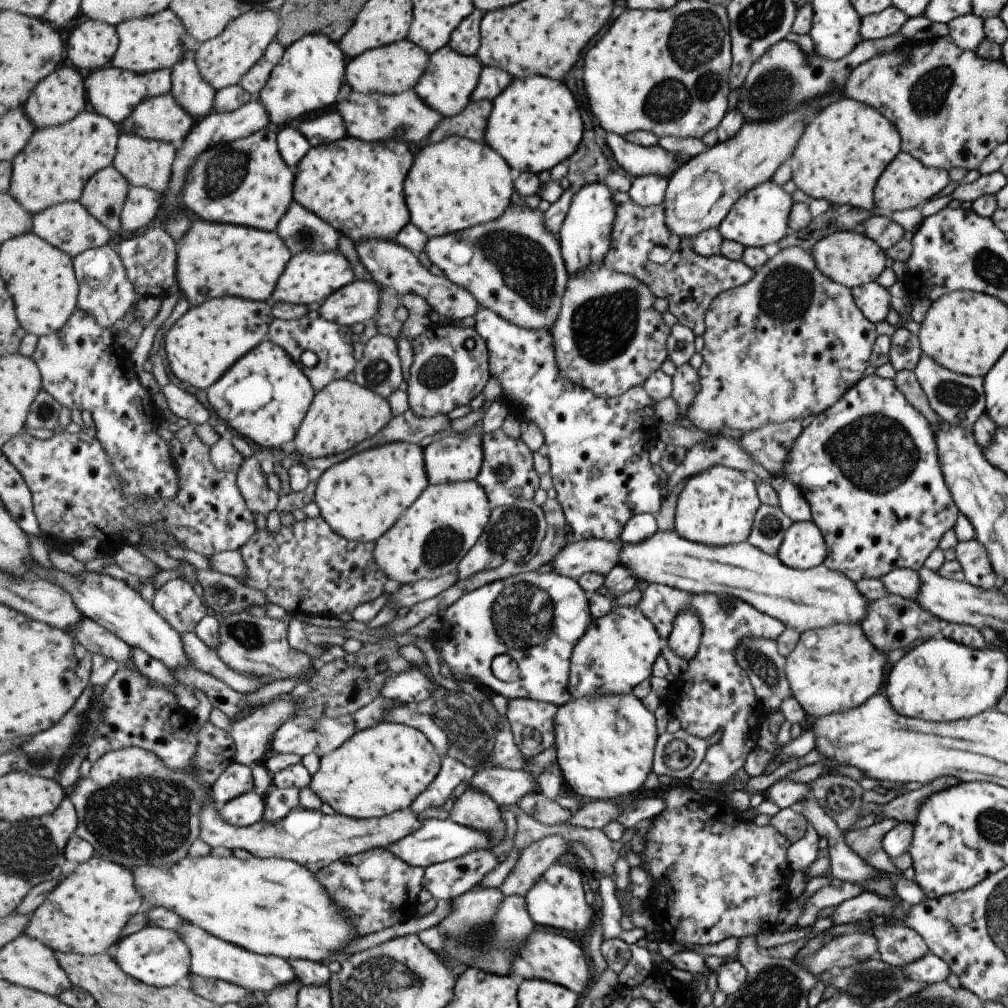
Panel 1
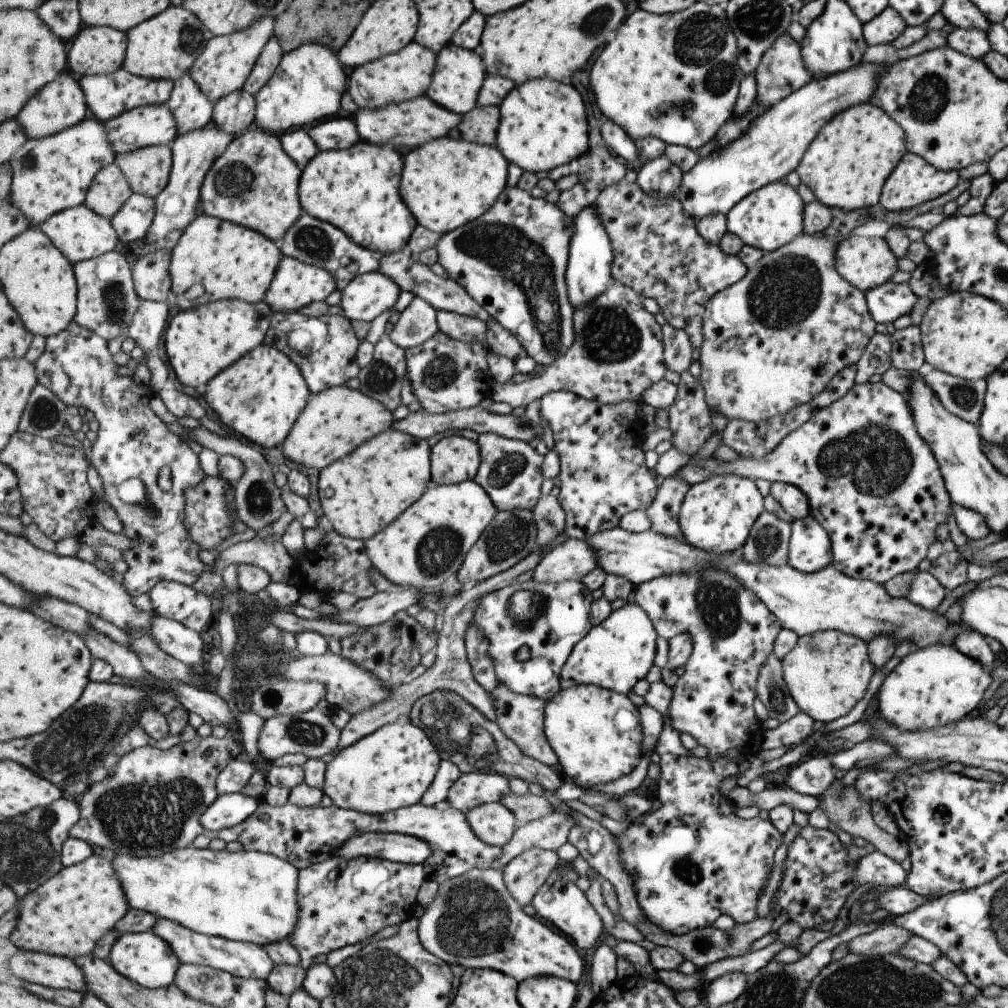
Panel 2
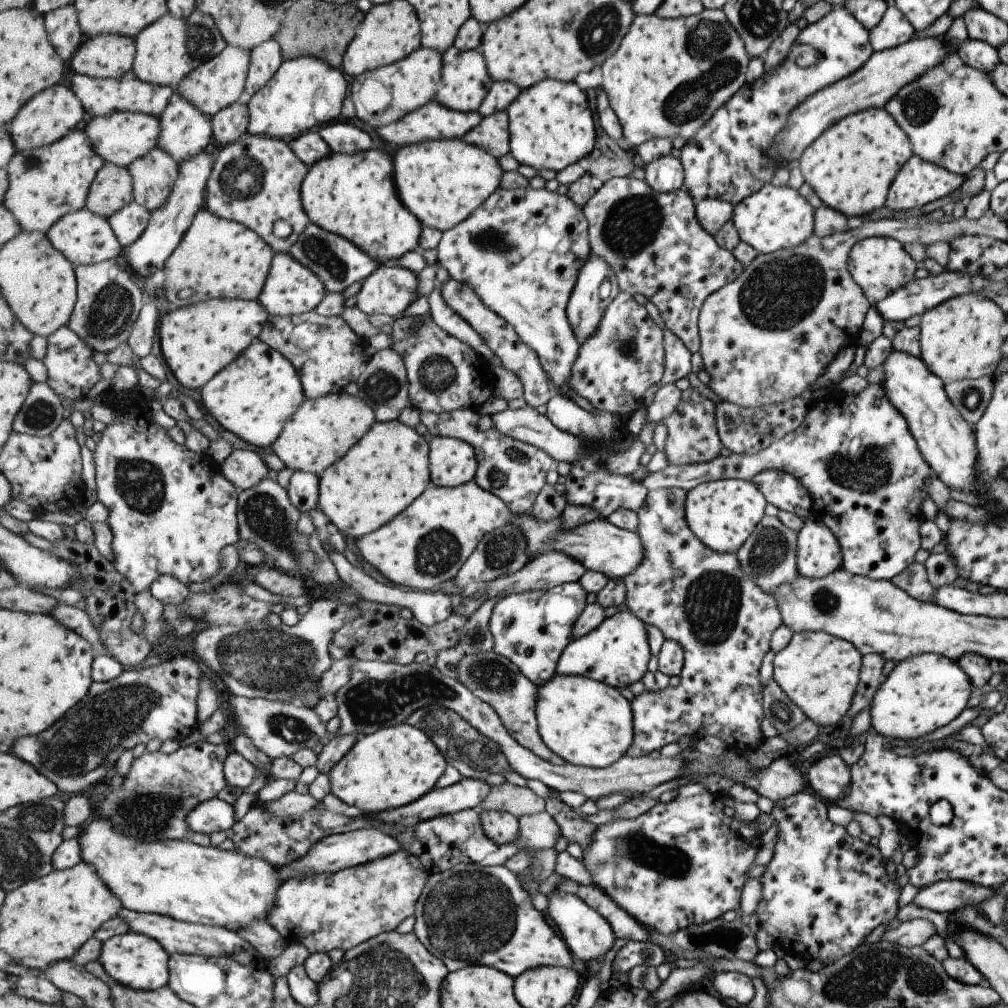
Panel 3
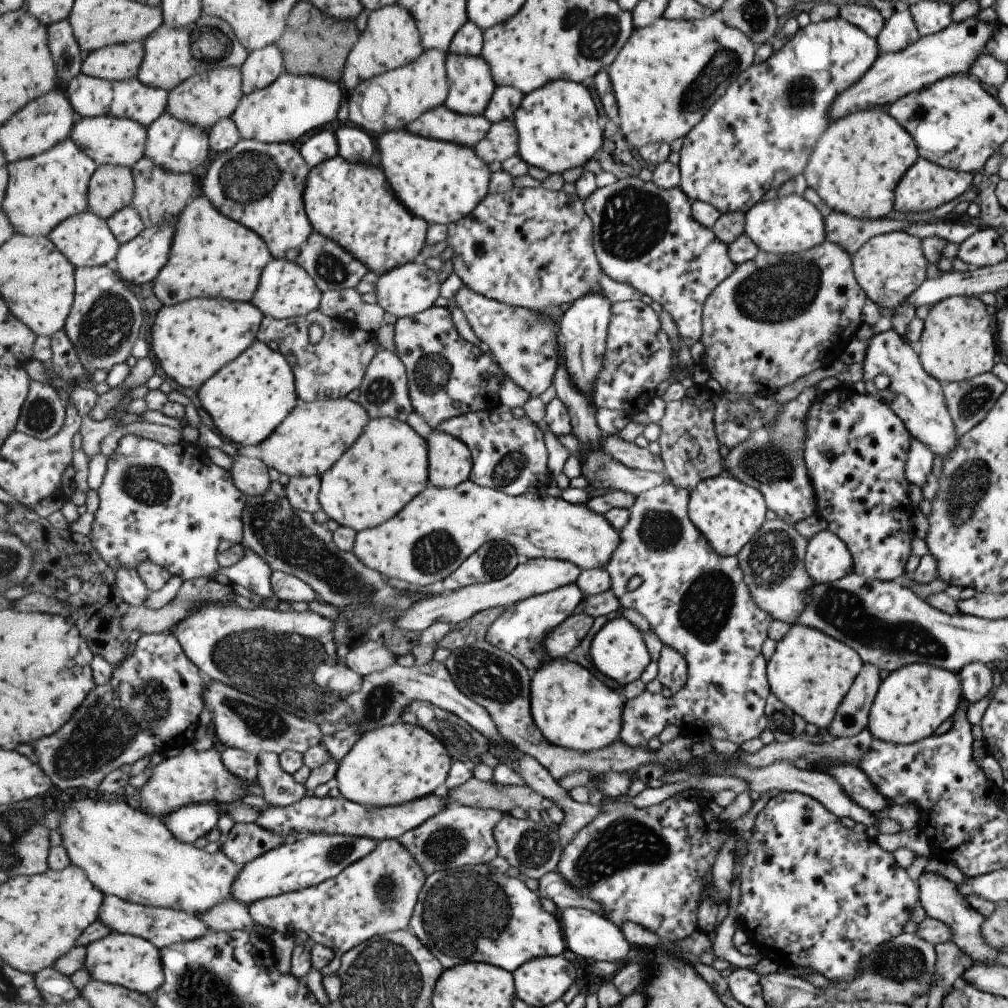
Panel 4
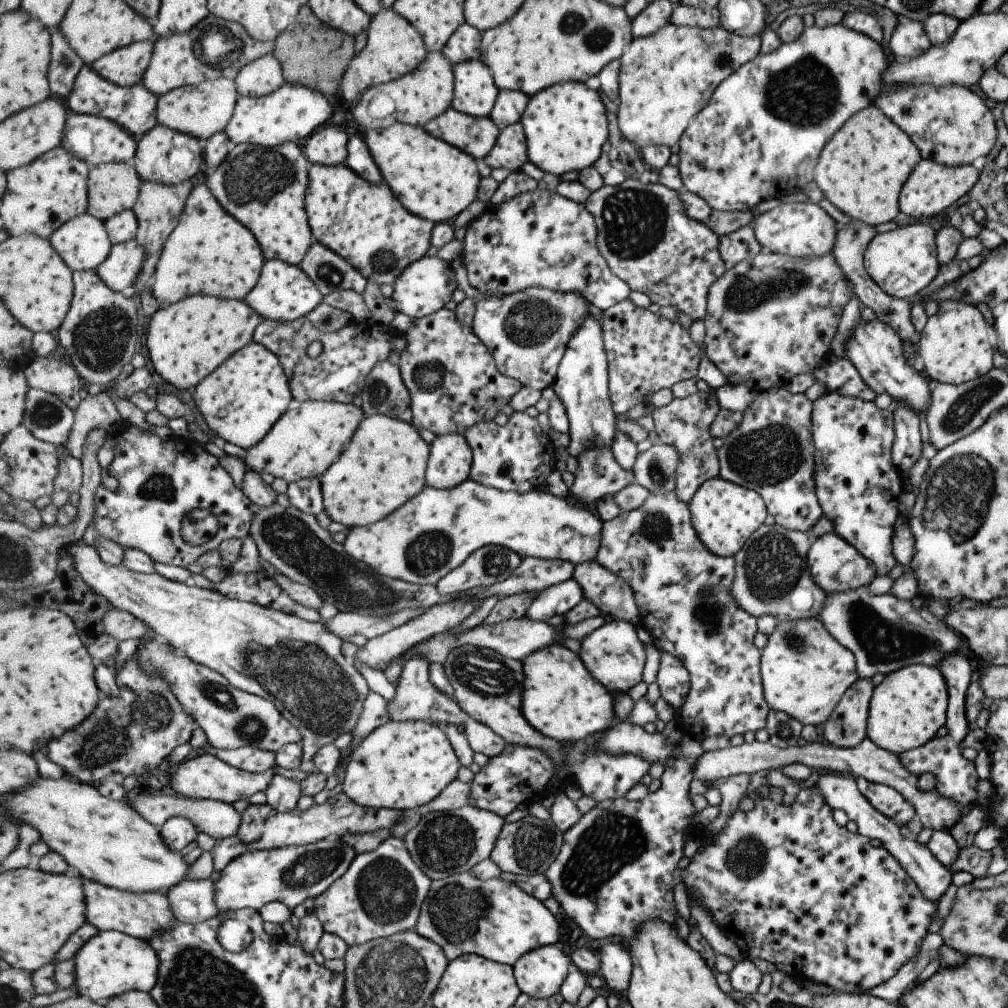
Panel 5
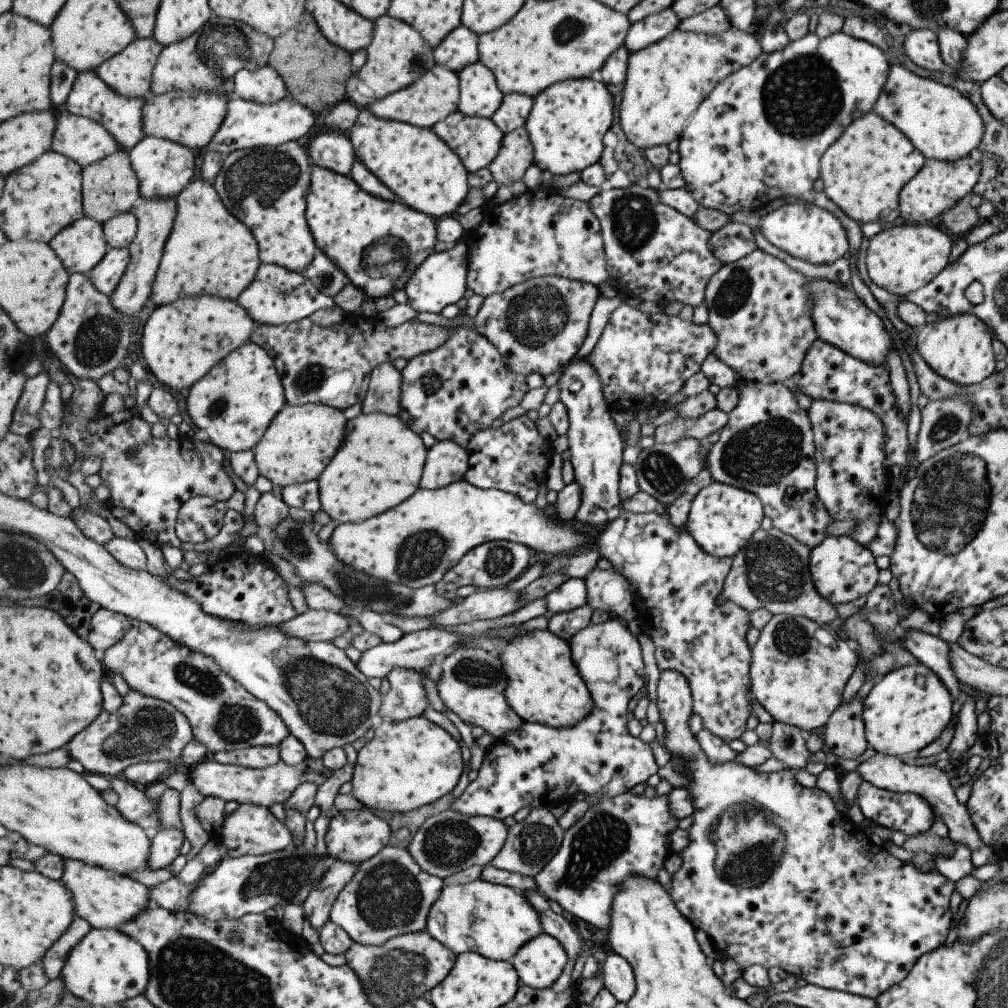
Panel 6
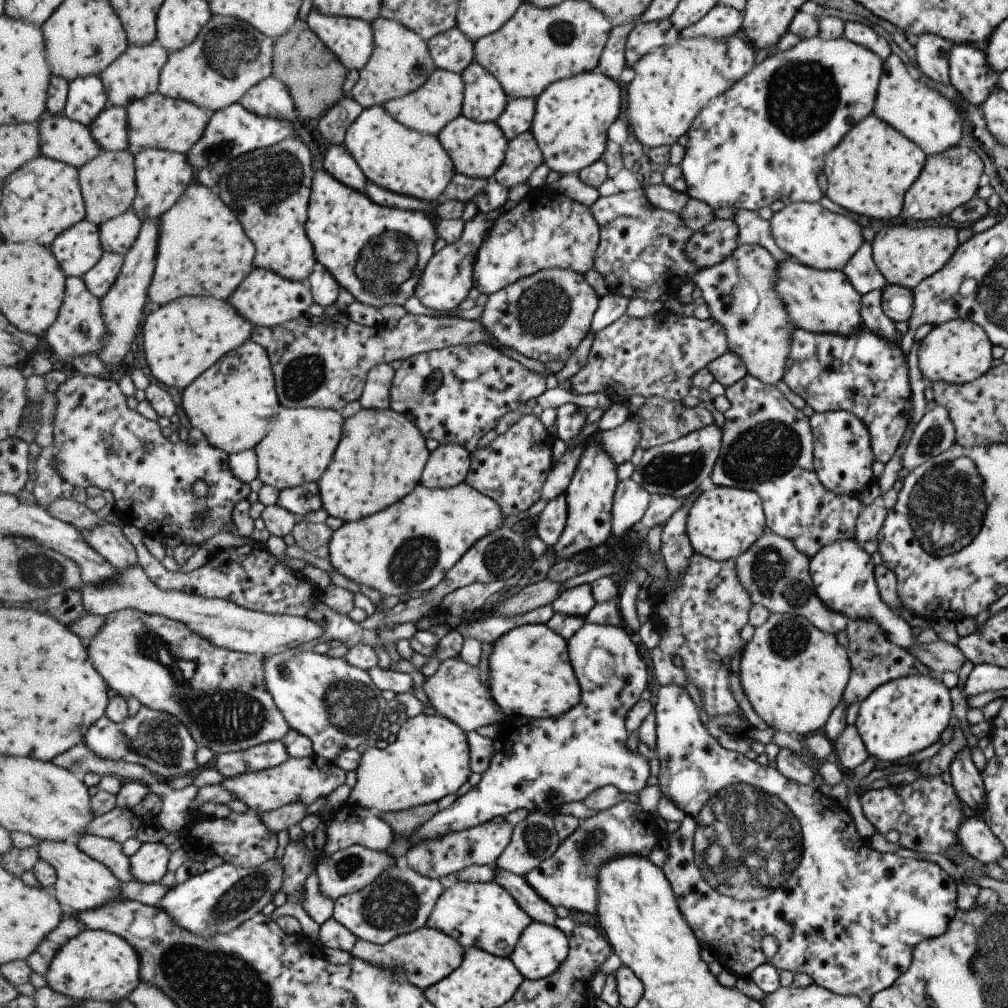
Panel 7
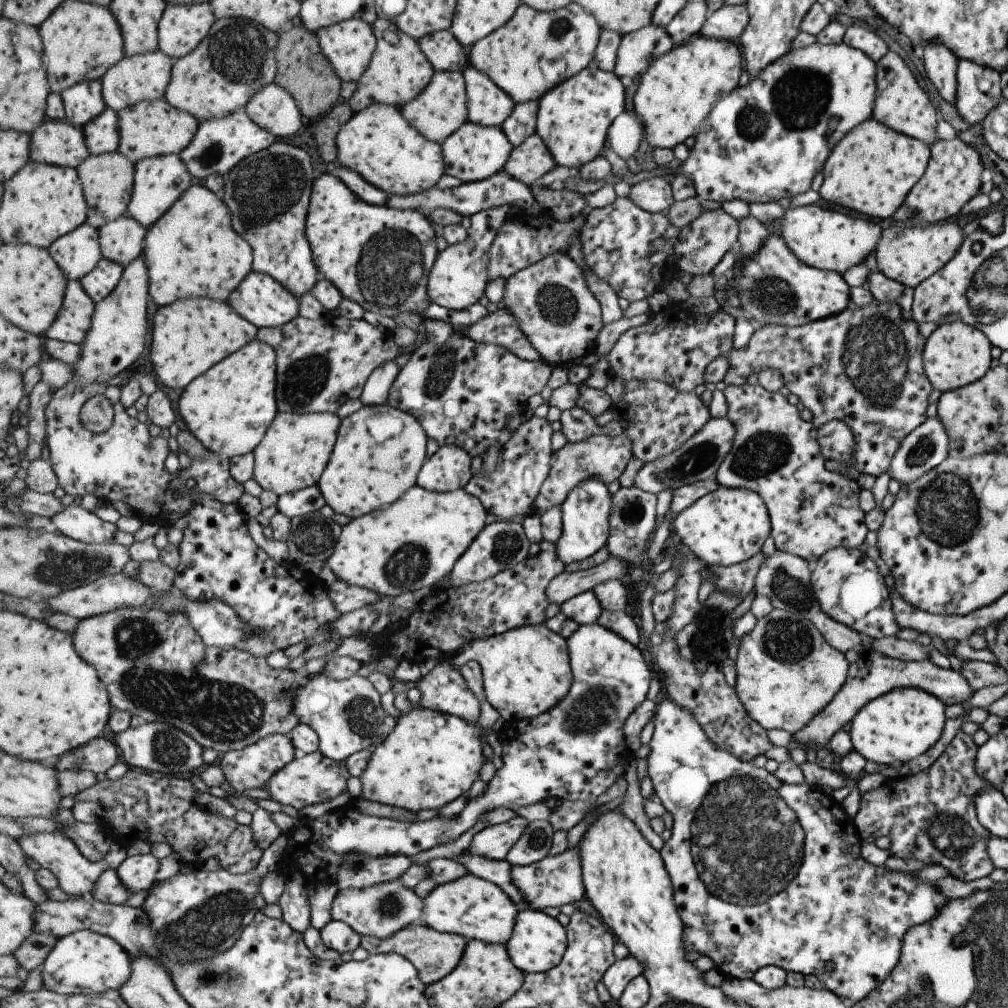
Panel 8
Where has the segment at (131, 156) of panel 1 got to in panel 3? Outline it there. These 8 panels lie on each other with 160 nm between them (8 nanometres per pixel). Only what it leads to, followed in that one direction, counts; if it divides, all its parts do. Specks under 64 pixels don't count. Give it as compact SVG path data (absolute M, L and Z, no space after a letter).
M159 147L132 162L128 169L133 179L134 200L151 213L172 196L180 178L180 164Z

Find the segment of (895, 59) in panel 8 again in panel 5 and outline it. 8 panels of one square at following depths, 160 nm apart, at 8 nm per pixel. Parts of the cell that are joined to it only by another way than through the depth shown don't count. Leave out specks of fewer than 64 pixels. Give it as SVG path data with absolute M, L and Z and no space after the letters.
M897 85L879 93L873 104L899 130L902 130L919 151L921 159L929 159L948 167L963 166L985 156L995 142L993 115L985 106L983 95L961 85Z

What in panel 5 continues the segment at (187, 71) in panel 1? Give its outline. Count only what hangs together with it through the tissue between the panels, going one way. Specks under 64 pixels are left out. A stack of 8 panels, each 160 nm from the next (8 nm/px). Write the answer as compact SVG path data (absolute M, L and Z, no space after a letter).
M158 124L150 133L139 139L137 152L131 163L140 173L143 182L176 185L191 180L199 170L203 170L205 143L194 136L177 132Z

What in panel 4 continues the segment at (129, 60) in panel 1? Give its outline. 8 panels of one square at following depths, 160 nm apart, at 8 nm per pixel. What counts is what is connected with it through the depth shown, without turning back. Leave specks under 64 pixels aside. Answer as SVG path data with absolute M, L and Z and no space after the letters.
M204 12L199 21L183 28L161 25L143 40L146 48L145 58L137 77L147 86L172 91L192 76L211 69L225 66L241 69L250 52L237 38L231 24L225 24L225 21Z

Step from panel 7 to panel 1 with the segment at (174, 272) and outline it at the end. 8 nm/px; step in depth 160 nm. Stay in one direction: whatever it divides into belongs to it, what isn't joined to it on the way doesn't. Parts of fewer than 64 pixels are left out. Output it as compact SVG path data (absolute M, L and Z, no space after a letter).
M193 217L191 228L177 245L177 291L193 307L221 297L270 302L280 276L294 255L278 231L209 222L197 217Z

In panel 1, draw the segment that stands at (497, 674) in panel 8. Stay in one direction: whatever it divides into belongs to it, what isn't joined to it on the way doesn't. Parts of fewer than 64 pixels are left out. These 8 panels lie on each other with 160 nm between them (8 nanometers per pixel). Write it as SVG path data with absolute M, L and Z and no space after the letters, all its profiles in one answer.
M634 692L573 697L556 714L555 748L564 780L590 801L617 802L641 790L654 770L659 737L655 714L645 708Z

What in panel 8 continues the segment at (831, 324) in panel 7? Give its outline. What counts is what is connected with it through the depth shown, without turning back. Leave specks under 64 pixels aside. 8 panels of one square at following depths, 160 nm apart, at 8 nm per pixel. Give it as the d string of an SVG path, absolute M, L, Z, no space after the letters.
M768 234L767 238L763 240L763 244L759 246L759 250L751 258L745 258L743 266L733 267L731 275L735 276L731 284L737 288L738 298L736 301L742 304L744 315L753 324L754 329L767 324L785 327L802 326L807 322L839 314L850 306L849 286L847 286L841 274L806 266L789 252L783 238L777 236L777 234Z

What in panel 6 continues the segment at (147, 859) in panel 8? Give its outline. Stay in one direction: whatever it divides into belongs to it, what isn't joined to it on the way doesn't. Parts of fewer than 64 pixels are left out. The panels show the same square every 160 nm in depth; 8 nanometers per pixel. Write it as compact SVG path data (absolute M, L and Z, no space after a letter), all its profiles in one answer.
M161 829L152 837L149 869L157 871L171 866L175 862L175 858L179 858L181 846L183 846L185 839L189 839L185 829Z

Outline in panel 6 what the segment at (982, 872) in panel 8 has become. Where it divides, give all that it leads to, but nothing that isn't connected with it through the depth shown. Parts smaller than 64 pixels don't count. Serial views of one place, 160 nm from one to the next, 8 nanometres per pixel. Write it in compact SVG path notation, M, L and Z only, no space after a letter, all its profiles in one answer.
M861 781L855 792L855 800L865 819L869 819L891 831L899 831L907 837L926 833L935 820L932 808L915 793L894 793L880 789L867 781Z

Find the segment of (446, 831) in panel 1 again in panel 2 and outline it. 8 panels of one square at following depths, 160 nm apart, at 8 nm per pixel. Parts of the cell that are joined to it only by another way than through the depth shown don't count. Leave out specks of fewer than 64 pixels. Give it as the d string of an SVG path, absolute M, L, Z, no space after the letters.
M372 832L345 841L338 854L350 861L359 857L375 857L398 863L423 864L427 856L431 856L431 846L413 835Z

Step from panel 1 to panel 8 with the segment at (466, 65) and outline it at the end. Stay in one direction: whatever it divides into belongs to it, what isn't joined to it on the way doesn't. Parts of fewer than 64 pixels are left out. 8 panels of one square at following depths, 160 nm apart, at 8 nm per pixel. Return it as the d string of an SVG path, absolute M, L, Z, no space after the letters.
M469 64L463 72L469 98L468 121L487 127L502 127L515 110L515 100L475 66Z

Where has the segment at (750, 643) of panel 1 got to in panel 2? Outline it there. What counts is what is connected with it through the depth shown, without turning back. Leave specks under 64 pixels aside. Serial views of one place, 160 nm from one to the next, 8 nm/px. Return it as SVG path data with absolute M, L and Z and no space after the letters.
M773 652L758 670L756 696L765 707L768 717L775 718L780 723L789 720L800 711L782 679L780 659Z

